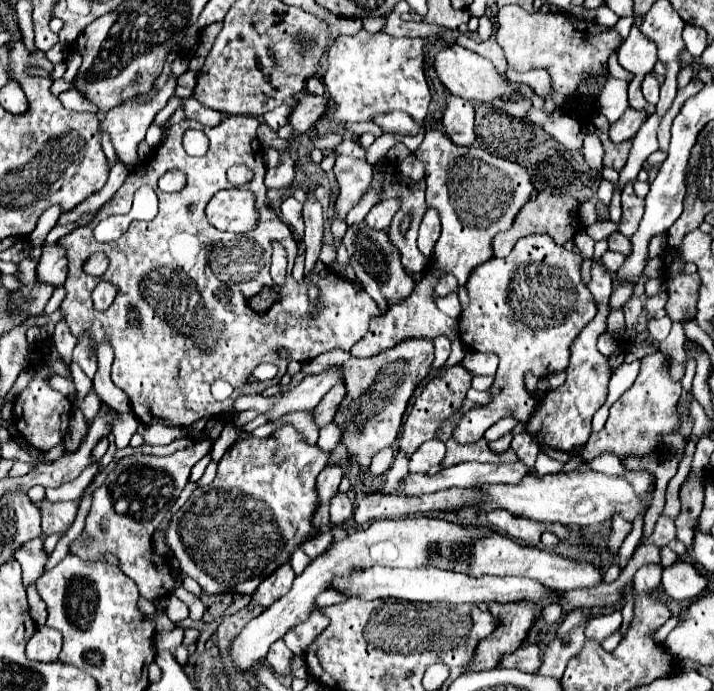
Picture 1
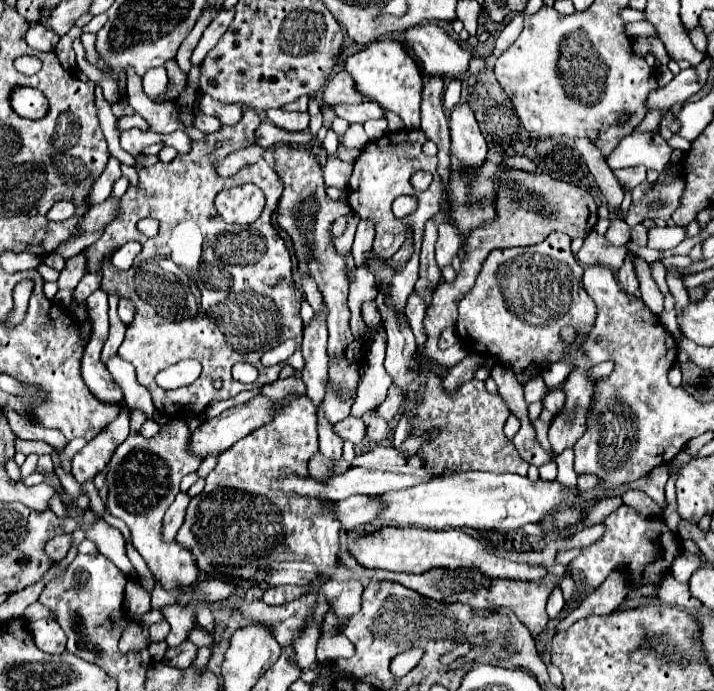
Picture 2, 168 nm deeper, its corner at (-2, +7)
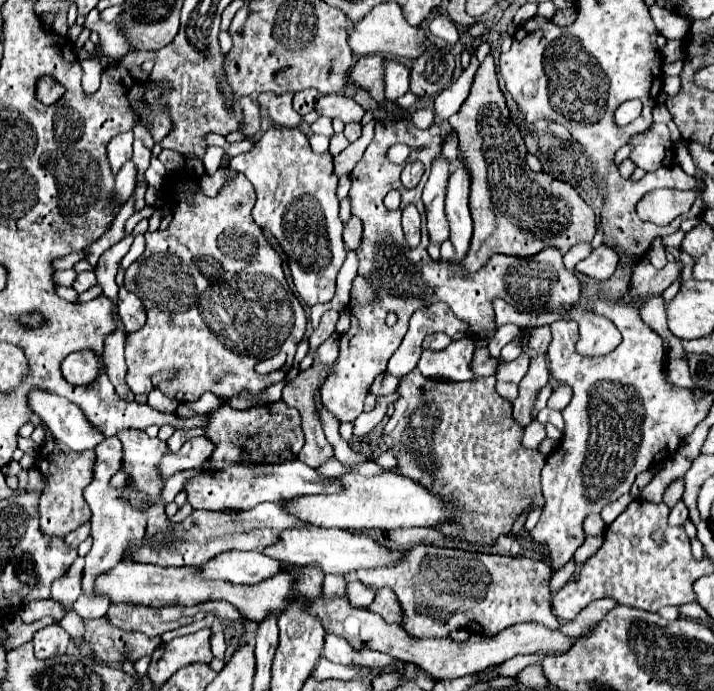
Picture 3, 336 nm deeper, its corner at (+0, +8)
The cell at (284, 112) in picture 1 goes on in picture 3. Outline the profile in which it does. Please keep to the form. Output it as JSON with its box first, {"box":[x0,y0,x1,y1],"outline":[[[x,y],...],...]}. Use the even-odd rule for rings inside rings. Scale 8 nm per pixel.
{"box":[294,89,318,115],"outline":[[[304,89],[304,91],[298,91],[294,93],[294,109],[300,113],[300,115],[306,115],[314,109],[314,101],[318,97],[318,91],[316,89]]]}

